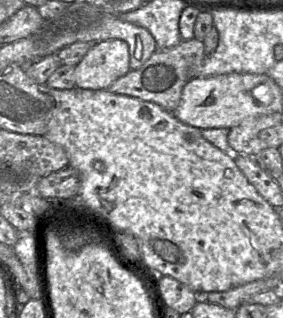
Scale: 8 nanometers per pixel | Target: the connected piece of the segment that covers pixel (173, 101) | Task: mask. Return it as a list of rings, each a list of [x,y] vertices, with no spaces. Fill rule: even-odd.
[[[192,38],[181,41],[174,47],[157,49],[150,58],[136,70],[117,79],[108,87],[114,94],[136,97],[158,104],[167,111],[173,112],[180,103],[184,86],[193,78],[200,77],[200,67],[205,58],[203,41]]]

